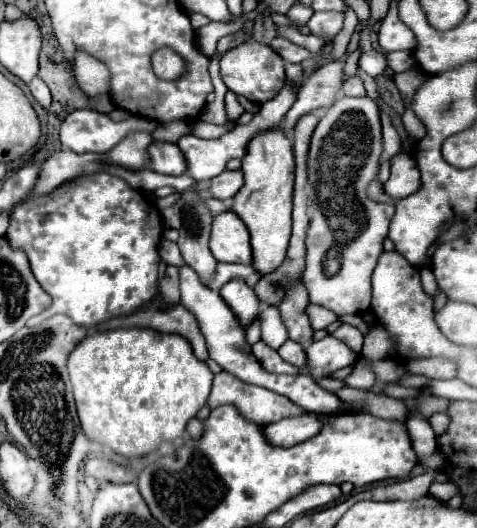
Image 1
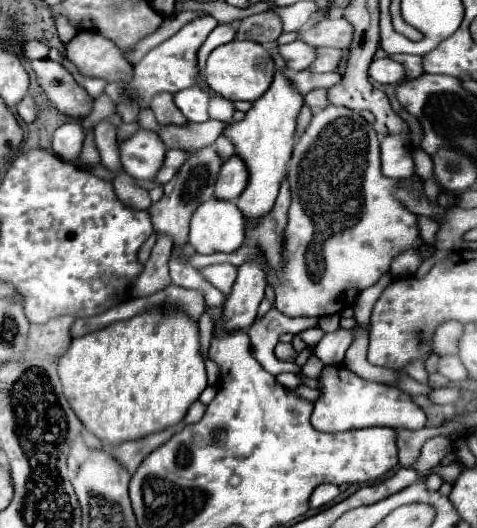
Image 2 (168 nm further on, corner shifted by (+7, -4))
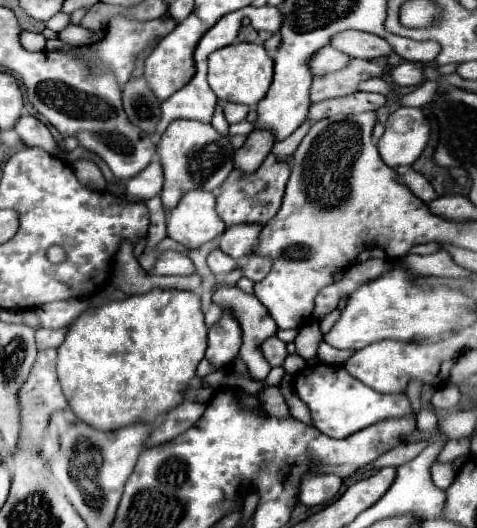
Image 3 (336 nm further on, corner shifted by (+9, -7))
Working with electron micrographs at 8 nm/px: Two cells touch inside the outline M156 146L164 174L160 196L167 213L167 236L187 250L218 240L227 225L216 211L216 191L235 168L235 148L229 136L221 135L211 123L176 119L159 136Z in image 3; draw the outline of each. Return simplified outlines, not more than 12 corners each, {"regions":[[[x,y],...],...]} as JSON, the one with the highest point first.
{"regions":[[[176,119],[159,136],[161,201],[218,191],[235,168],[229,136]],[[188,190],[167,213],[167,236],[187,250],[226,224],[216,191]]]}

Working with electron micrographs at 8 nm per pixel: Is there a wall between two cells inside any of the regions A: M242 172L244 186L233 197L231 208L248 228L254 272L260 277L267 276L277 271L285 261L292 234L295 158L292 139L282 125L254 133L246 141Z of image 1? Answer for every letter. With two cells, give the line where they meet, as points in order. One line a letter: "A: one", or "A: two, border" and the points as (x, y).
A: one

